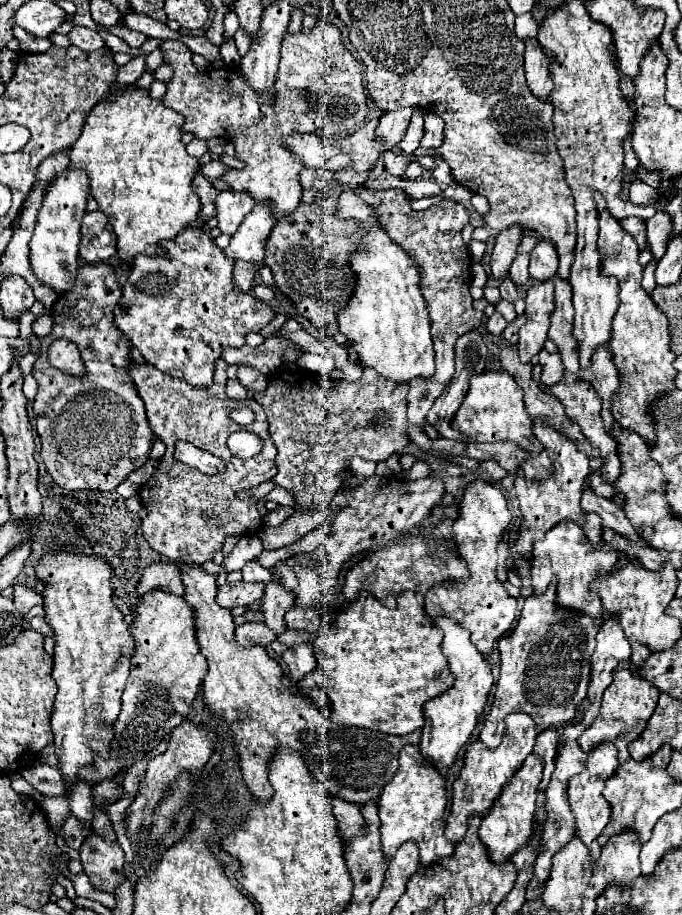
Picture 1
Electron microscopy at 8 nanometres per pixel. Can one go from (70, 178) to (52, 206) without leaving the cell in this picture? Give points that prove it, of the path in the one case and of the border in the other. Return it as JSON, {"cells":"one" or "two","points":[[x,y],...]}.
{"cells":"one","points":[[61,197],[52,202]]}

